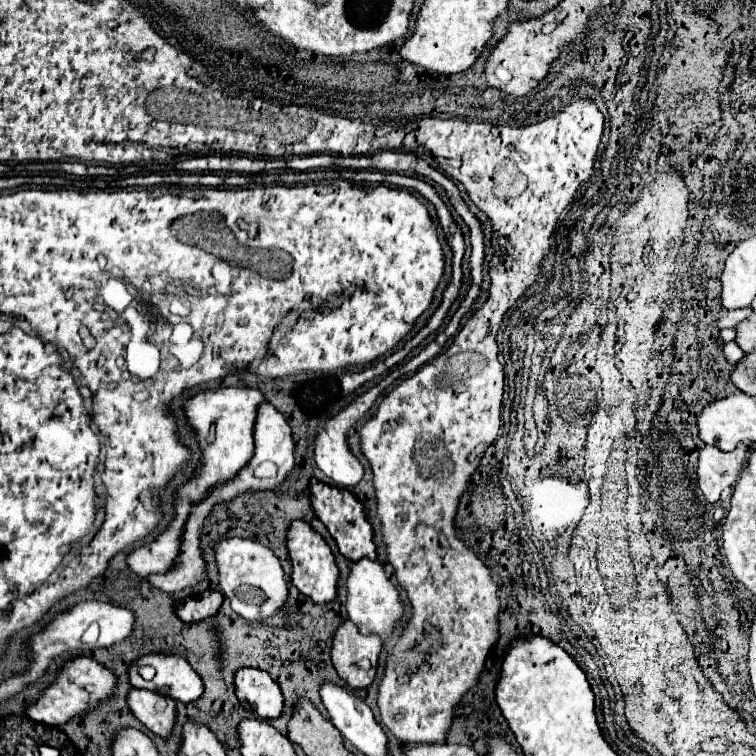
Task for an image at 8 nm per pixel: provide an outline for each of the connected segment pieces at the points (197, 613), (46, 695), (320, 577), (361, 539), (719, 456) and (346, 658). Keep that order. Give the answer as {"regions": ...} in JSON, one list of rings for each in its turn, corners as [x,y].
{"regions":[[[[207,589],[203,591],[199,597],[189,597],[183,603],[175,603],[173,611],[177,613],[177,617],[185,623],[195,623],[195,621],[203,621],[209,619],[217,613],[217,607],[221,607],[223,597],[219,591]]],[[[79,655],[63,663],[63,667],[57,671],[57,677],[43,689],[43,693],[29,705],[25,705],[25,713],[29,719],[45,725],[61,725],[65,719],[71,719],[71,715],[83,715],[85,711],[93,709],[95,703],[105,701],[115,687],[113,673],[105,671],[97,661],[91,657]]],[[[293,521],[287,531],[287,551],[291,557],[291,581],[293,585],[307,597],[311,597],[315,603],[327,603],[337,597],[337,579],[339,569],[335,565],[335,557],[325,543],[325,539],[315,533],[309,523],[305,521]]],[[[311,477],[309,479],[309,493],[311,493],[311,507],[313,507],[315,515],[329,529],[341,555],[345,555],[347,559],[361,559],[365,555],[369,555],[369,559],[377,559],[375,545],[371,541],[373,539],[371,523],[365,517],[365,509],[361,505],[361,501],[357,501],[357,497],[351,495],[351,491],[341,489],[341,487],[331,487],[331,485],[321,483],[315,477]]],[[[739,443],[735,451],[721,453],[717,447],[703,447],[697,463],[697,485],[709,503],[717,503],[723,489],[731,487],[747,463],[747,445]]],[[[341,621],[333,633],[331,663],[337,675],[355,689],[365,689],[375,677],[377,657],[381,651],[379,635],[361,635],[349,621]]]]}

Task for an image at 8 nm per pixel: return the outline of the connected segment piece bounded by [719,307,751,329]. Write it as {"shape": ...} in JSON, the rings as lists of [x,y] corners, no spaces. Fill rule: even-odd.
{"shape":[[[751,307],[747,309],[735,309],[735,311],[725,311],[719,319],[719,329],[725,329],[725,327],[735,327],[741,319],[745,319],[745,315],[751,311]]]}

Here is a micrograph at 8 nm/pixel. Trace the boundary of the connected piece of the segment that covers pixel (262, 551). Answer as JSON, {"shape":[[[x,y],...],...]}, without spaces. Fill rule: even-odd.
{"shape":[[[241,537],[219,539],[211,547],[213,547],[213,553],[215,553],[217,571],[219,571],[217,585],[223,593],[223,597],[227,597],[231,601],[231,609],[237,615],[241,615],[249,621],[259,621],[259,619],[271,617],[277,609],[281,609],[285,605],[289,589],[287,589],[287,581],[285,581],[285,573],[281,569],[281,563],[273,555],[273,551],[269,551],[267,547],[263,547],[257,541],[241,539]],[[241,587],[243,587],[243,599],[239,599],[239,595],[235,593]],[[253,589],[259,589],[263,593],[261,603],[253,603]],[[245,591],[249,591],[249,593],[245,593]]]}

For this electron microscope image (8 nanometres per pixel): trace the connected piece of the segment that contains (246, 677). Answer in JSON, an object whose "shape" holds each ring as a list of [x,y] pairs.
{"shape":[[[241,667],[235,671],[235,693],[239,701],[259,719],[275,719],[283,709],[283,695],[277,683],[261,671]]]}

